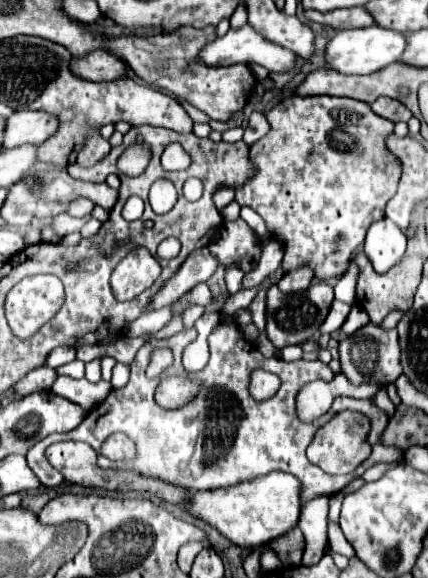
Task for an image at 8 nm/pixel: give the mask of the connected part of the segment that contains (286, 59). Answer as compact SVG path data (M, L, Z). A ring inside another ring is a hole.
M245 23L239 29L229 29L223 37L215 39L213 43L209 43L203 51L201 51L201 61L207 65L233 65L233 63L257 63L265 69L269 69L269 73L289 73L295 69L295 61L297 55L293 55L293 51L261 37L261 33L257 33L249 23Z

